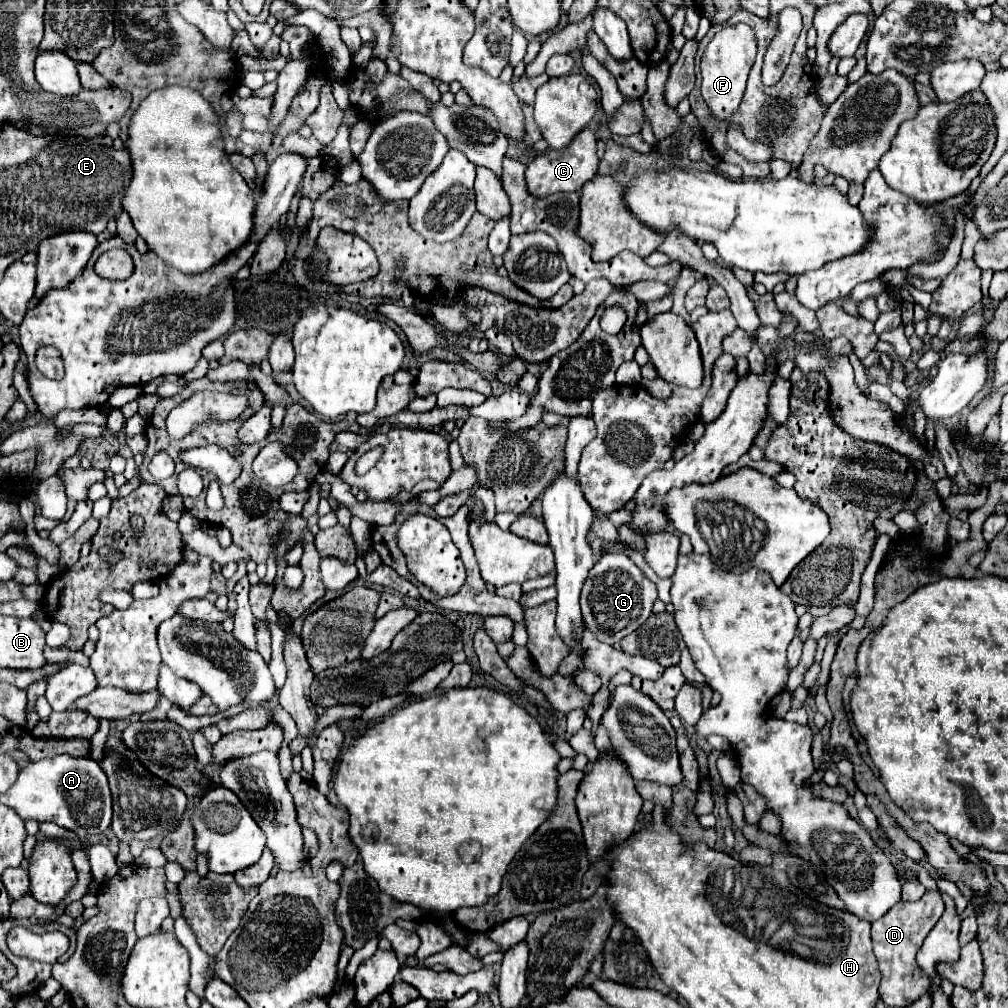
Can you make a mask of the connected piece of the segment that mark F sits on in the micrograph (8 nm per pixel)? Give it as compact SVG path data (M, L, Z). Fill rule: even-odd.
M734 24L722 28L712 42L706 46L701 58L701 94L704 102L710 108L710 114L716 120L730 120L730 116L738 110L740 100L744 96L746 88L746 78L752 68L752 62L755 61L757 54L756 36L754 30L746 24ZM726 114L726 116L720 116Z

